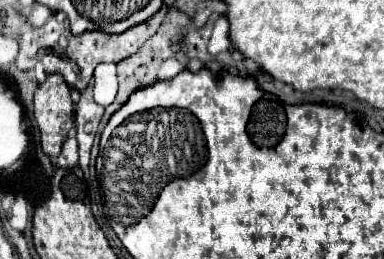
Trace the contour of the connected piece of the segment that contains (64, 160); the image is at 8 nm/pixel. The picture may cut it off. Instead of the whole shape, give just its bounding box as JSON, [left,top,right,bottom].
[53,138,79,168]

